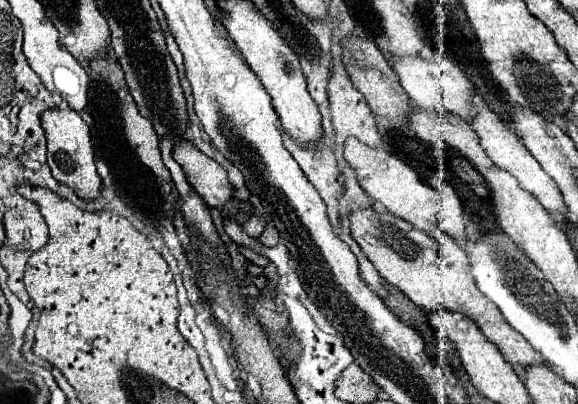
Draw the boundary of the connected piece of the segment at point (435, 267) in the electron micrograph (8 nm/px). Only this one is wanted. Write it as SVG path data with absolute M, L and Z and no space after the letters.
M373 205L367 209L355 209L349 215L349 223L351 237L359 243L365 257L375 265L379 275L389 285L395 285L421 309L435 311L439 307L445 307L449 311L459 311L471 317L485 333L485 337L499 347L505 361L517 369L523 365L535 365L543 361L541 355L515 329L509 327L509 323L501 317L501 311L497 311L497 305L493 305L477 289L469 275L467 255L455 243L449 243L443 249L437 243L437 239L415 229L413 225L407 225L407 221L403 221L401 217L379 211L381 209Z

